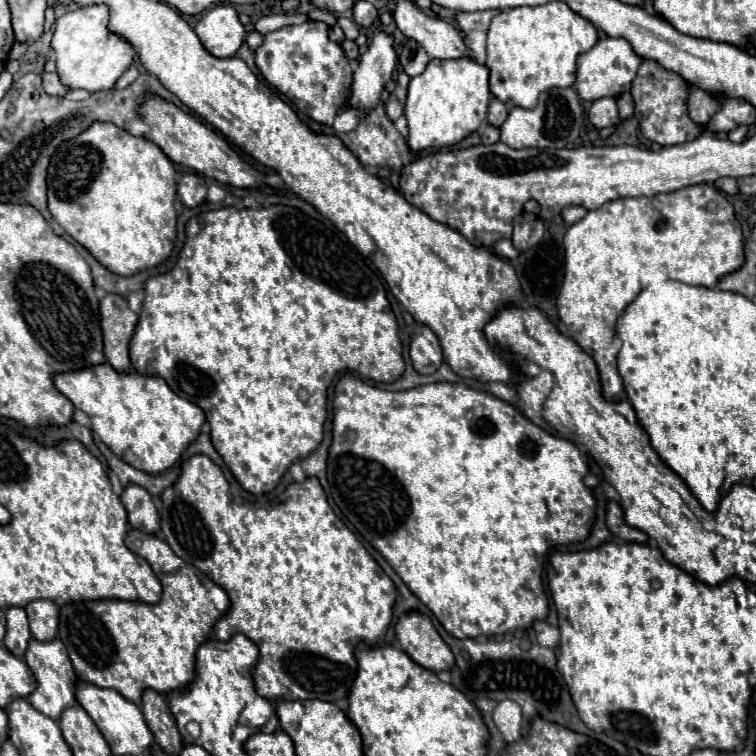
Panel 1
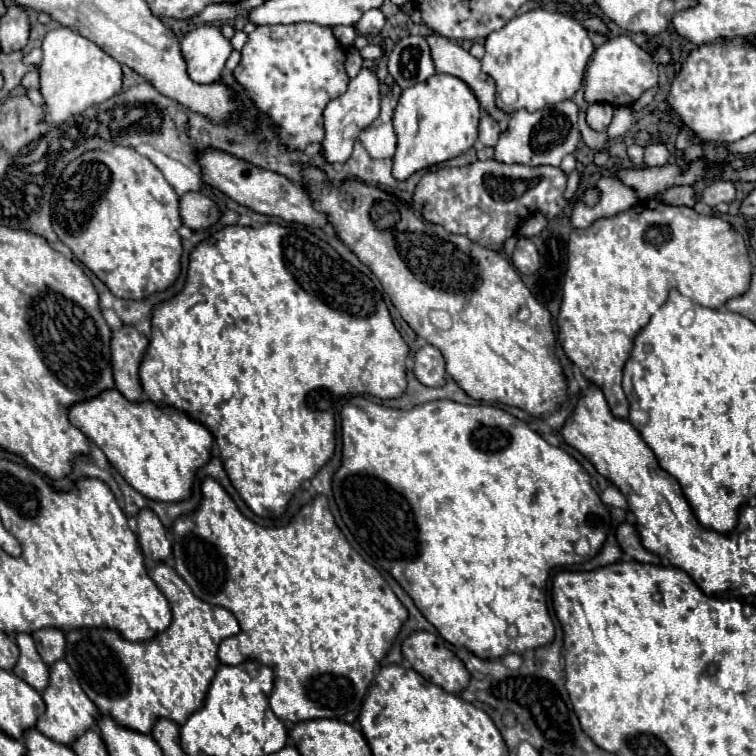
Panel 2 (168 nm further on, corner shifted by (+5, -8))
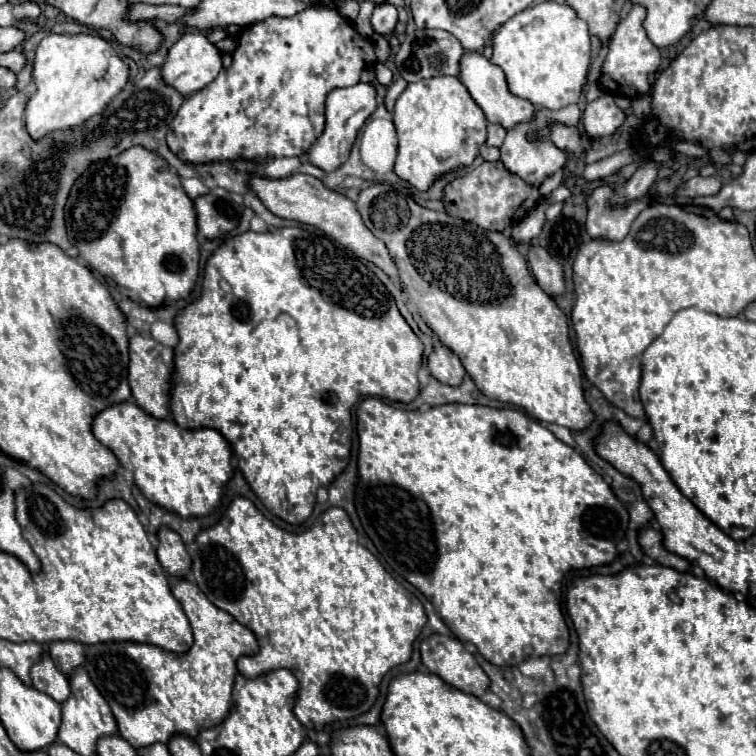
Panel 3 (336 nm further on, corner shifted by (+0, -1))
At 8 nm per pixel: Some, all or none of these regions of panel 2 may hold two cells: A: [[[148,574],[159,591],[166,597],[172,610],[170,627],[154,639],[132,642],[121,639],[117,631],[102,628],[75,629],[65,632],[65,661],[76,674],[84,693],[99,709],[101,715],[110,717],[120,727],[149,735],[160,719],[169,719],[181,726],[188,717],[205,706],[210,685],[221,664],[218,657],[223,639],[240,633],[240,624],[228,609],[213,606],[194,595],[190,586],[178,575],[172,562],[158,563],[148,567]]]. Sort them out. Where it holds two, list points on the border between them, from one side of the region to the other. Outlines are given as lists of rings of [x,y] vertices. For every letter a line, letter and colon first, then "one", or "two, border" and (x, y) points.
A: one

